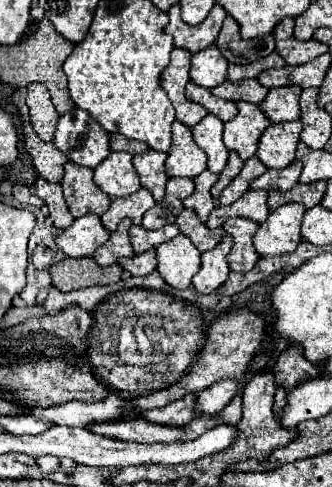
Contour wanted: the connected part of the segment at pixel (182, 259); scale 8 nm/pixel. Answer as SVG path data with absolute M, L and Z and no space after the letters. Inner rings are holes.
M184 234L156 248L158 272L172 288L188 288L200 268L200 250Z

